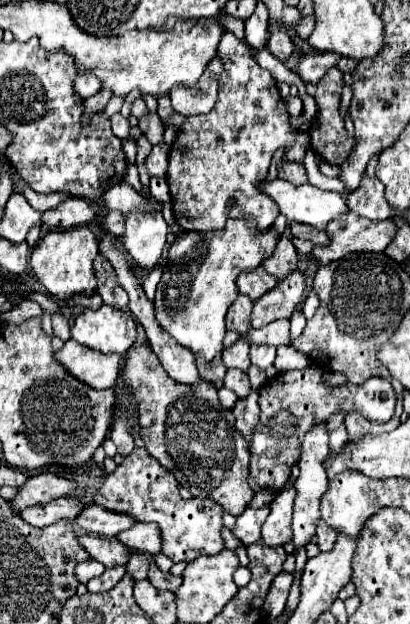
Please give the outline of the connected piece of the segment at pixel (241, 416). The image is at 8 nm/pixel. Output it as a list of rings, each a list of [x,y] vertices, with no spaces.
[[[252,390],[246,398],[240,398],[236,402],[236,406],[232,408],[232,412],[236,414],[236,430],[240,430],[240,434],[248,440],[252,436],[252,430],[258,422],[258,392]]]

